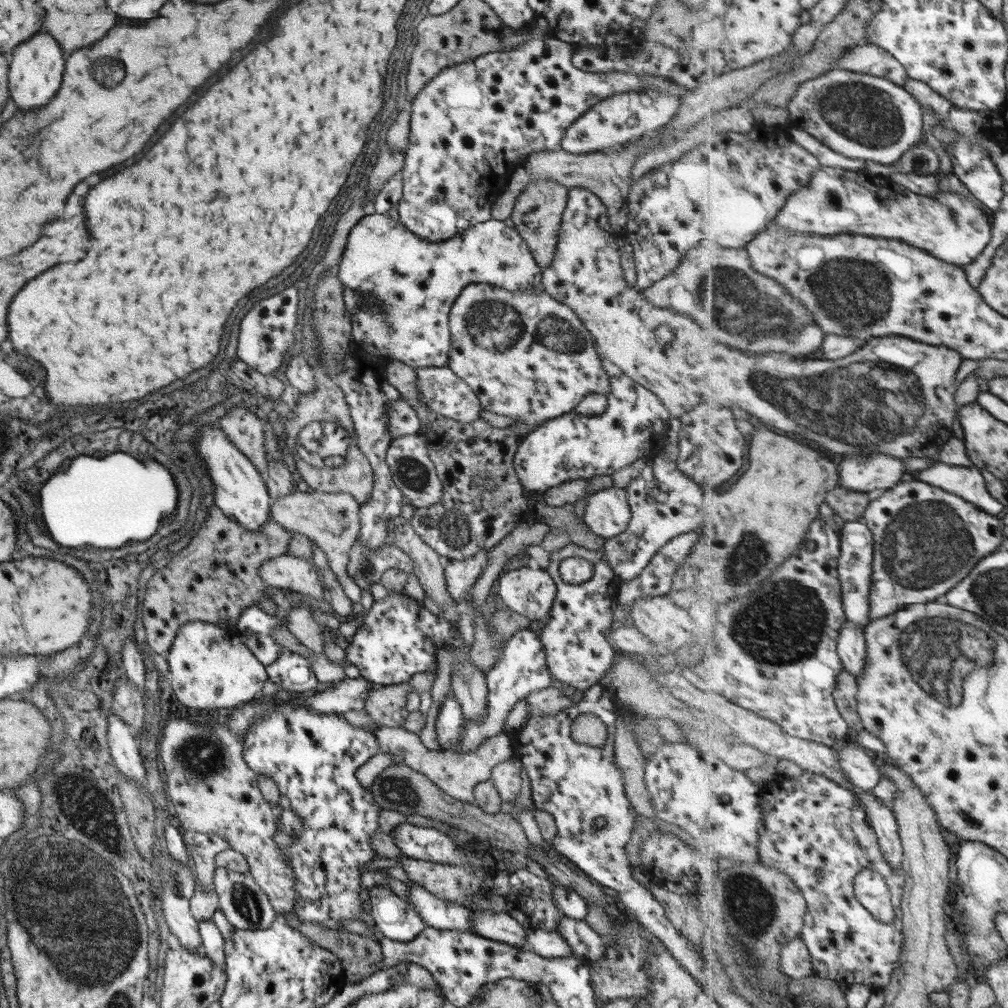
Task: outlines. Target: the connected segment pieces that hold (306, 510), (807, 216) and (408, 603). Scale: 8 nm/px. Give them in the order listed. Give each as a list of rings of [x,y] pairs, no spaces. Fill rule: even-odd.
[[[307,488],[299,489],[292,495],[274,499],[271,505],[271,521],[294,533],[307,536],[325,554],[328,567],[337,576],[346,596],[358,605],[362,589],[346,574],[353,545],[360,536],[360,512],[358,501],[347,493],[320,493]]]
[[[822,166],[810,184],[806,184],[801,191],[794,192],[790,196],[788,204],[777,216],[777,220],[778,224],[782,224],[782,227],[792,234],[810,232],[822,236],[838,236],[858,232],[864,236],[882,236],[882,238],[906,241],[964,269],[972,262],[976,262],[984,254],[984,250],[992,244],[995,225],[985,209],[976,200],[970,200],[970,196],[954,192],[946,193],[943,190],[940,190],[938,196],[920,195],[904,185],[898,185],[891,177],[828,166]]]
[[[396,593],[396,594],[389,594],[384,600],[380,600],[380,602],[373,602],[373,605],[370,607],[370,610],[364,613],[363,618],[363,624],[361,627],[357,630],[357,632],[354,634],[352,641],[348,642],[347,647],[345,648],[346,652],[346,661],[351,665],[351,671],[355,674],[357,674],[360,677],[363,677],[364,679],[368,679],[372,683],[376,685],[391,685],[396,682],[403,683],[404,681],[408,681],[411,677],[414,675],[420,674],[420,672],[429,672],[429,671],[436,671],[437,668],[437,654],[438,651],[442,648],[444,648],[444,644],[448,642],[448,640],[452,640],[453,635],[453,625],[450,622],[447,622],[444,618],[440,618],[438,615],[434,615],[433,612],[430,612],[430,610],[426,609],[424,605],[422,605],[422,602],[416,601],[416,599],[413,599],[412,597],[409,597],[408,595],[404,593]]]

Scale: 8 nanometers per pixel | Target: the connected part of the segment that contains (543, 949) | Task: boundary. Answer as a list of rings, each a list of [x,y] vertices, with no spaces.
[[[528,928],[526,930],[526,941],[528,941],[532,951],[546,959],[566,959],[574,956],[572,947],[556,930],[546,931]]]

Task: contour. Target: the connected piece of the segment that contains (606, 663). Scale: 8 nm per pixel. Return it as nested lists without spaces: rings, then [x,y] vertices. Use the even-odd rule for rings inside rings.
[[[570,544],[561,550],[550,553],[550,565],[545,569],[554,579],[557,593],[549,617],[542,627],[542,643],[546,651],[546,666],[556,677],[557,685],[574,687],[585,694],[592,684],[598,683],[606,674],[612,672],[616,656],[607,638],[614,630],[613,610],[618,600],[622,579],[603,558],[601,550],[593,552]],[[567,558],[583,558],[594,564],[591,578],[580,584],[566,583],[560,577],[558,568]]]

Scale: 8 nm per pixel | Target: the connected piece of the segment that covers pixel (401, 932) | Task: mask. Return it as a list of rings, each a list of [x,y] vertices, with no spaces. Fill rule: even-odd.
[[[389,886],[369,889],[371,915],[382,936],[398,941],[413,941],[425,924],[414,907],[402,900]]]

